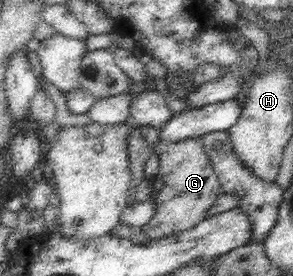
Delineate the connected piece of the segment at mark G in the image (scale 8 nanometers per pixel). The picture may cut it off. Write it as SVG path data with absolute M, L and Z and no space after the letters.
M197 137L180 141L158 139L151 147L159 157L158 173L151 181L153 188L150 199L153 200L154 215L142 226L142 230L147 240L159 240L169 238L205 220L209 208L215 205L224 193L219 177L213 170L213 163L205 153L202 139Z

